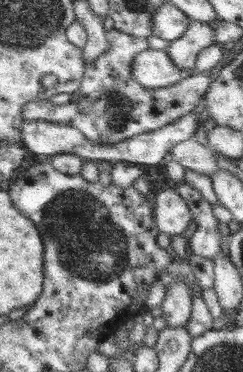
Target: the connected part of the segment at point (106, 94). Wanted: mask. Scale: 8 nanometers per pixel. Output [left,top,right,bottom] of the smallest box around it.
[24,26,216,144]

